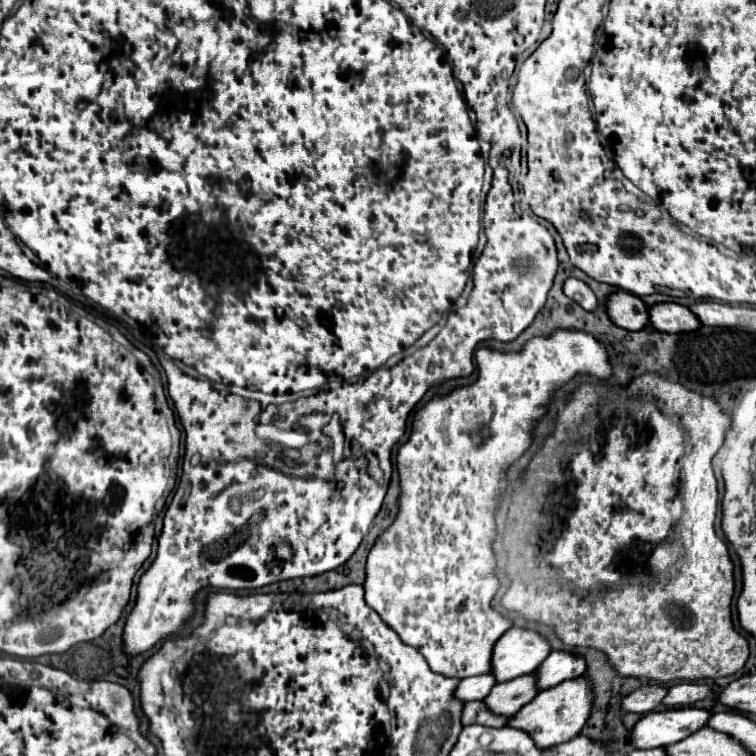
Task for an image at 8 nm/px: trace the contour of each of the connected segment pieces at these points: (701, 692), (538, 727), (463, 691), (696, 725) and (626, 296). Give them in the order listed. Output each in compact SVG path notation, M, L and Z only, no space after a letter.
M679 683L669 687L663 705L667 707L683 707L683 705L691 705L699 699L705 699L711 693L711 689L707 685L697 685L697 683Z
M577 677L573 681L565 681L553 689L545 689L545 691L537 693L533 701L523 705L521 711L517 711L511 717L513 723L507 723L507 727L525 731L539 749L547 749L547 747L571 741L581 731L581 727L589 719L591 699L593 699L591 683L587 683L585 677Z
M485 673L485 675L475 675L475 677L467 677L461 679L457 685L457 691L453 693L455 699L461 699L461 703L469 703L469 701L481 701L483 697L489 695L491 687L495 685L495 677Z
M695 707L651 711L641 717L631 729L631 745L635 749L667 747L705 727L705 721L709 717L709 711Z
M615 291L607 297L605 309L609 319L613 319L613 325L623 327L627 331L641 331L649 323L647 305L627 291Z

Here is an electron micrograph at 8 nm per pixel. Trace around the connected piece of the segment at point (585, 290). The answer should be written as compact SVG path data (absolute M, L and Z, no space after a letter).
M569 277L565 283L563 283L563 291L569 299L573 299L579 307L583 307L585 311L593 311L597 307L597 297L595 293L579 279L575 277Z

